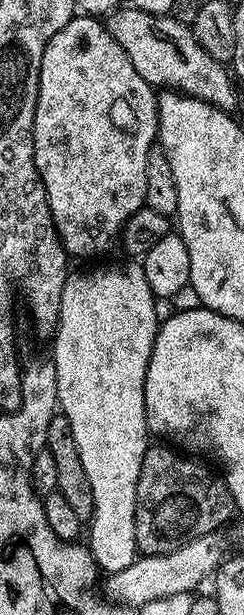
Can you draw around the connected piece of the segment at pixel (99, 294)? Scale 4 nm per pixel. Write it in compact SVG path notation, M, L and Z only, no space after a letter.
M129 262L133 264L109 264L106 268L93 268L90 272L74 271L63 286L61 295L61 309L59 310L59 322L57 330L52 337L53 353L51 359L55 366L55 378L57 379L57 403L60 415L71 422L71 434L75 438L75 446L79 450L79 459L83 462L83 470L87 470L87 482L91 482L91 498L93 499L93 515L88 521L89 540L87 547L93 555L93 561L97 563L102 573L112 574L119 570L127 570L131 562L136 560L137 535L135 534L135 502L137 501L137 483L139 482L139 470L143 466L145 451L151 446L151 433L145 426L145 375L149 359L155 346L159 323L155 316L155 297L151 286L145 277L145 266L141 262Z

